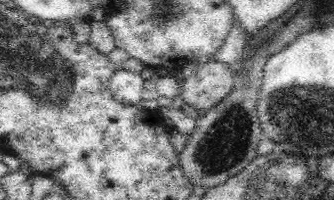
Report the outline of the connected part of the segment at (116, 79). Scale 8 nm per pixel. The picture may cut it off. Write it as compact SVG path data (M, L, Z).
M119 68L112 74L109 80L109 89L116 100L124 105L138 105L143 100L142 89L144 81L140 73Z

